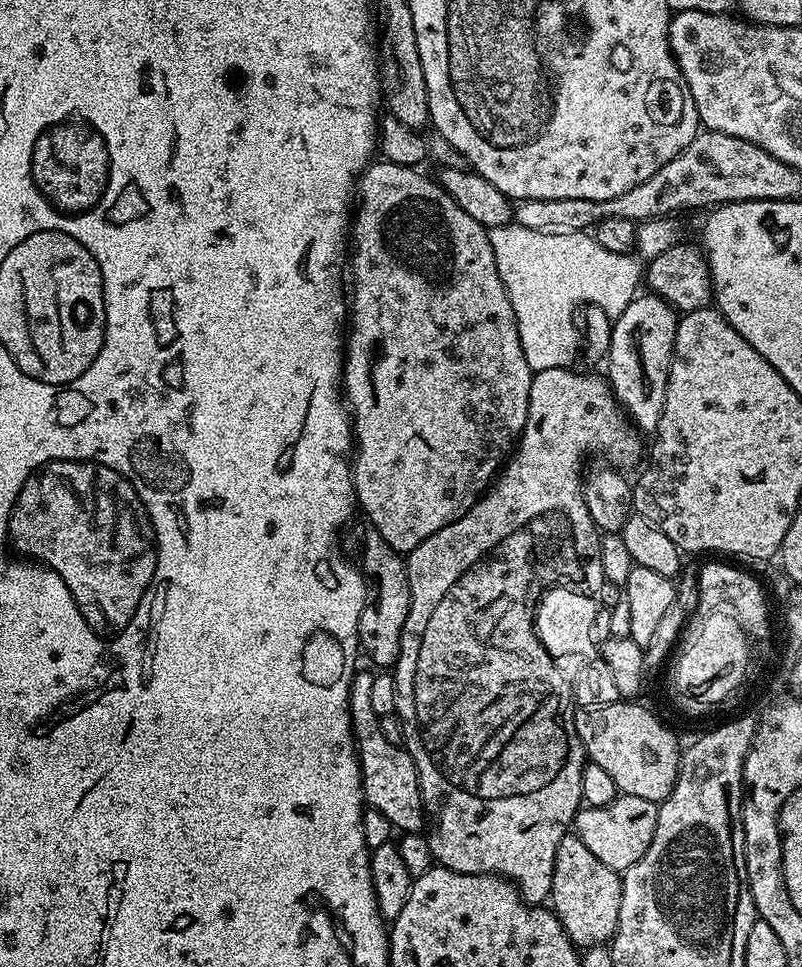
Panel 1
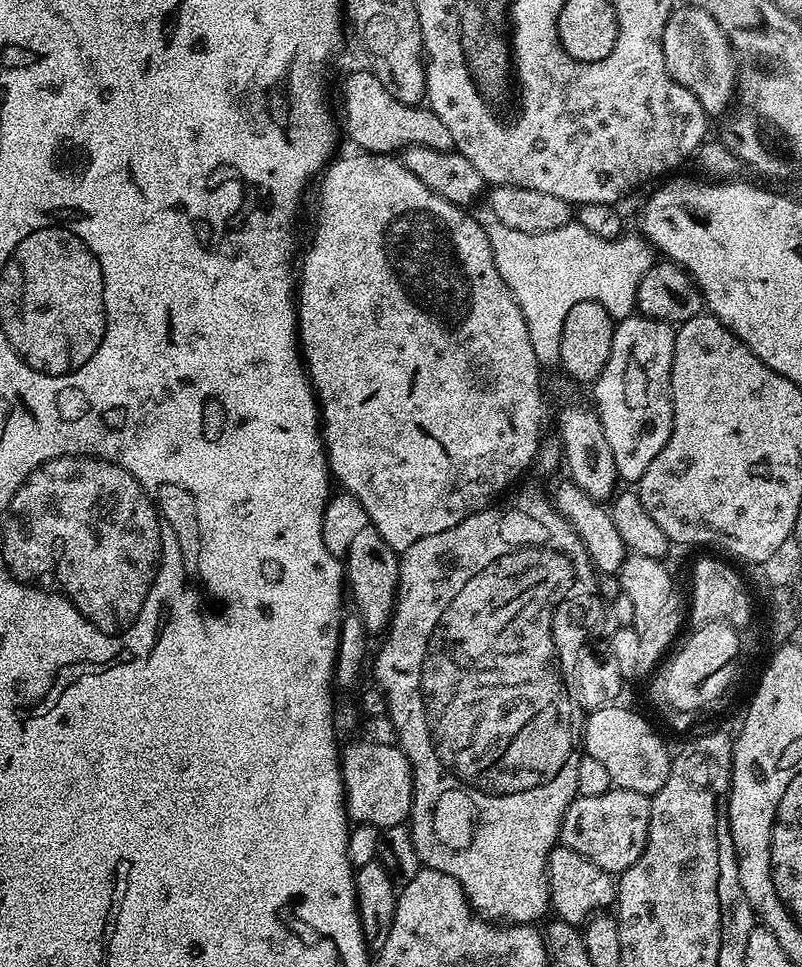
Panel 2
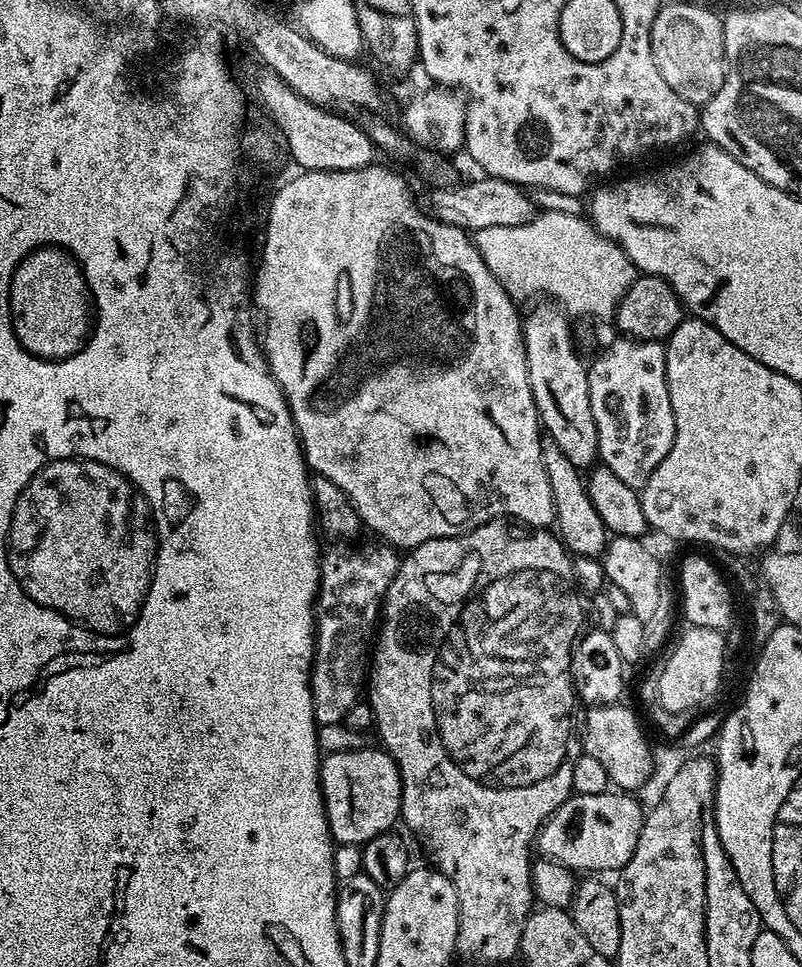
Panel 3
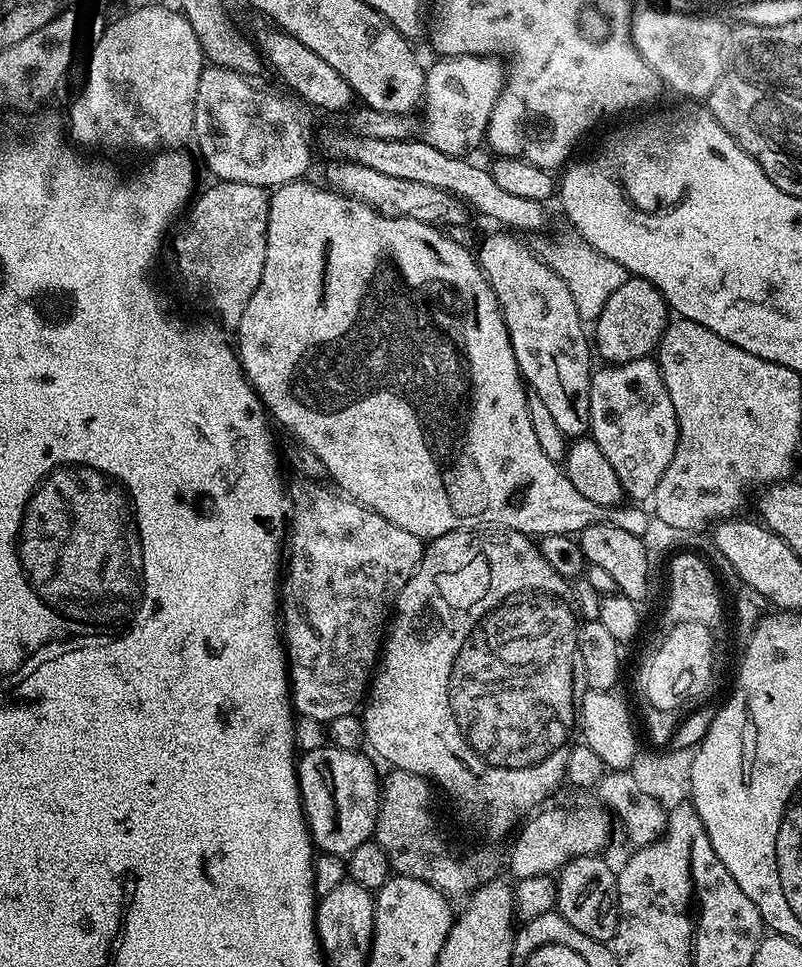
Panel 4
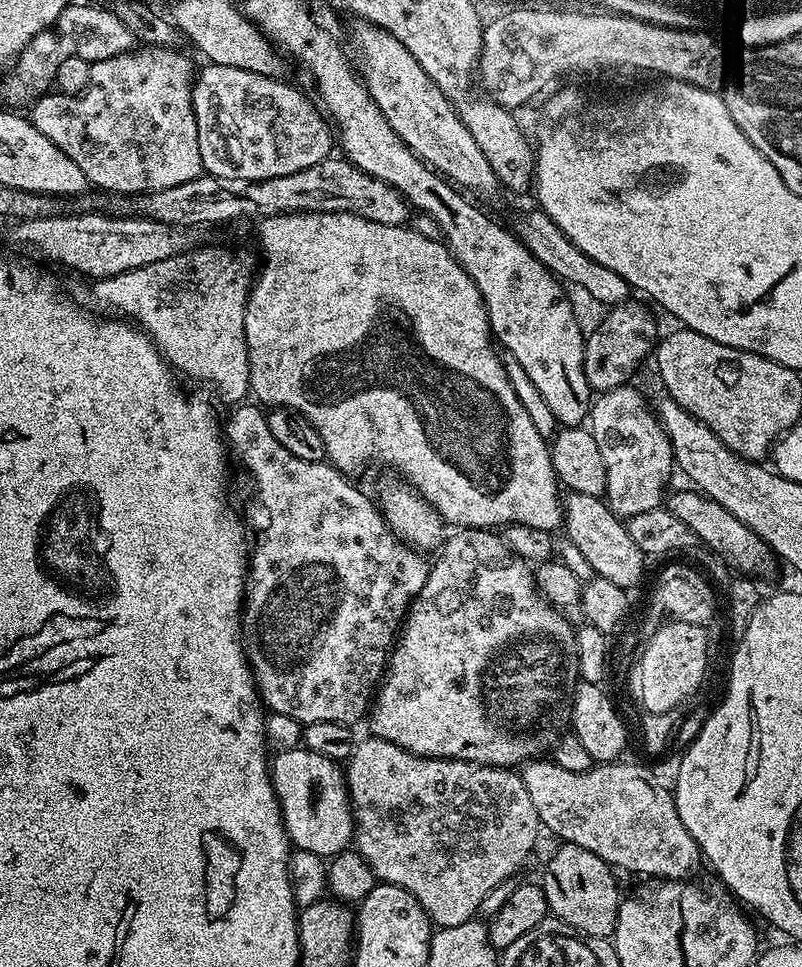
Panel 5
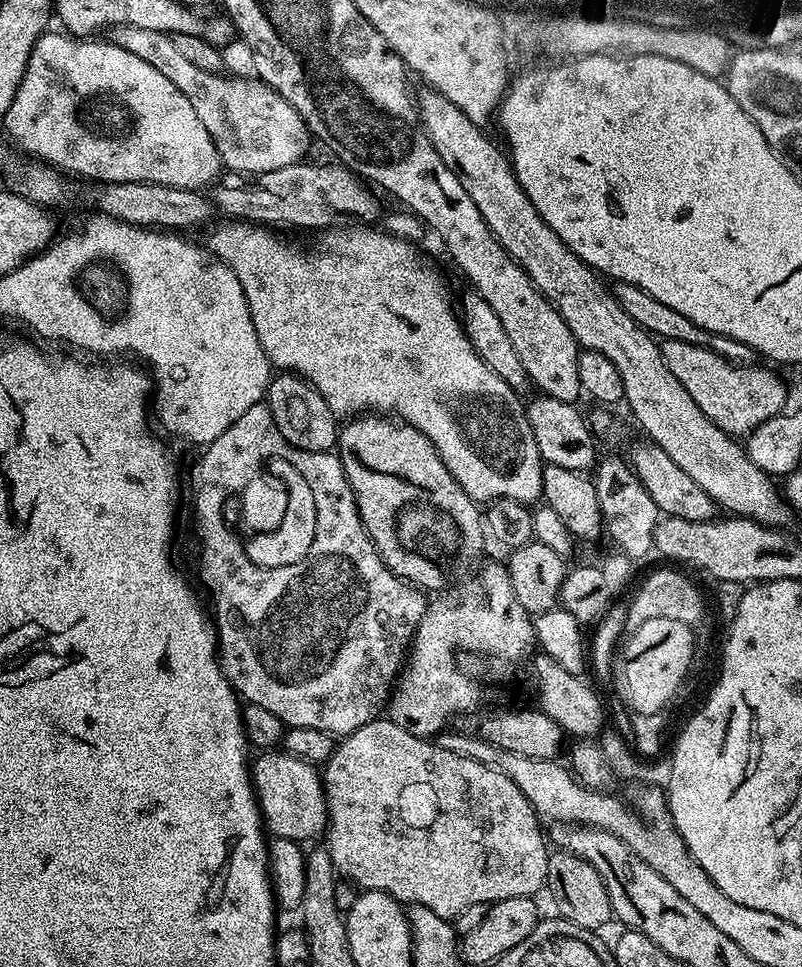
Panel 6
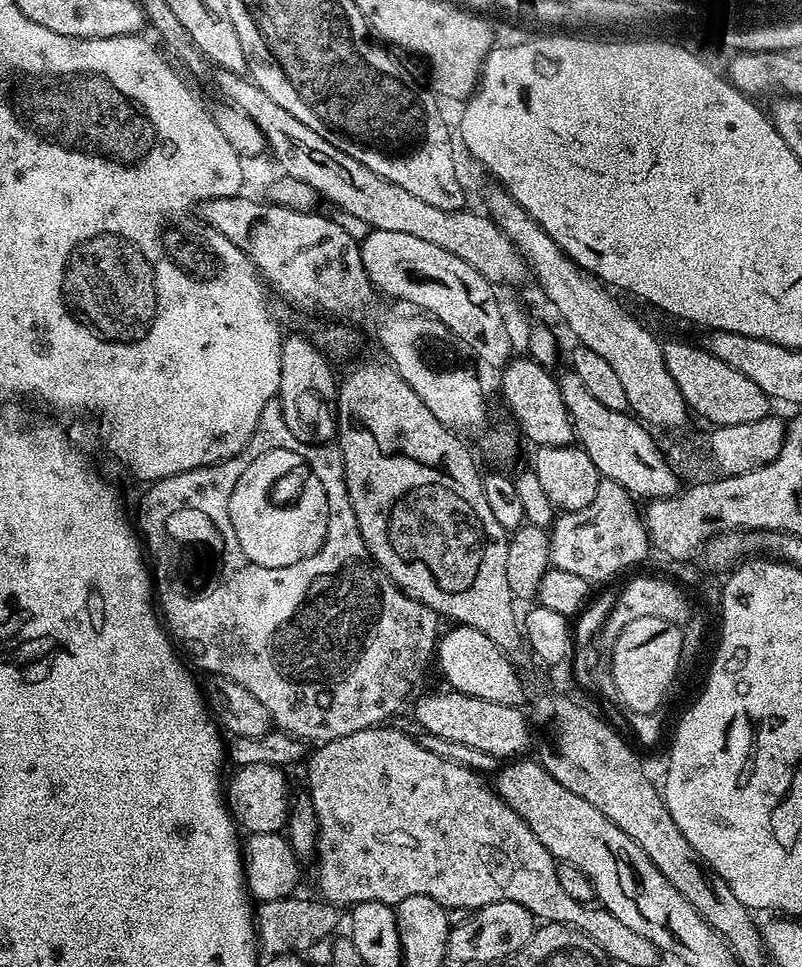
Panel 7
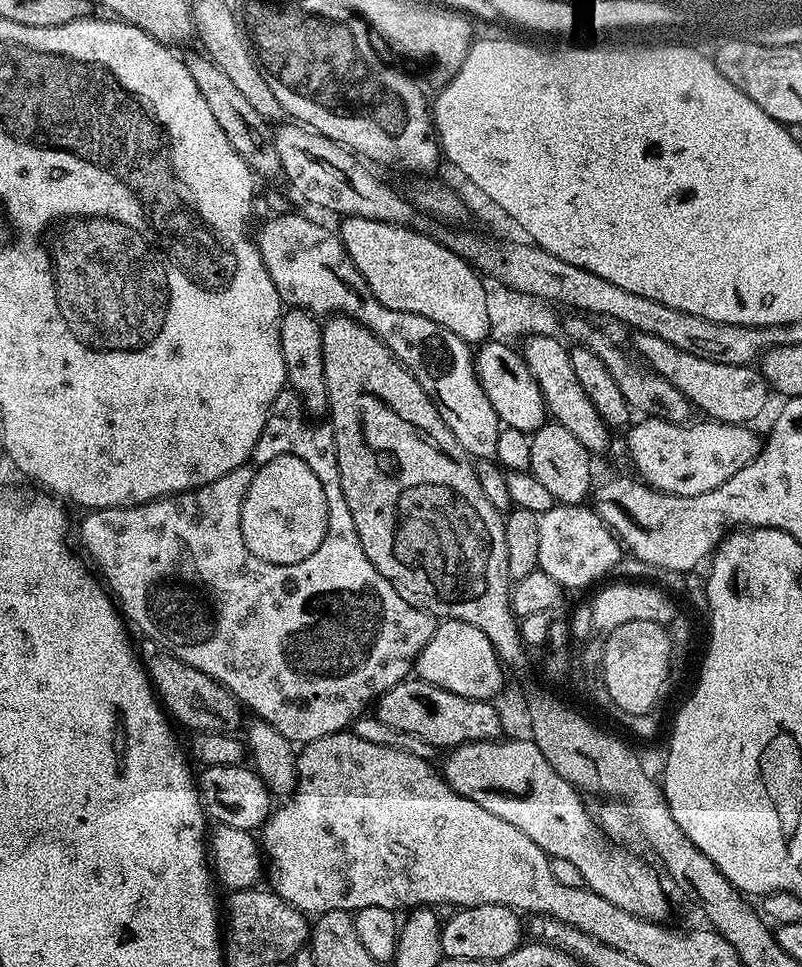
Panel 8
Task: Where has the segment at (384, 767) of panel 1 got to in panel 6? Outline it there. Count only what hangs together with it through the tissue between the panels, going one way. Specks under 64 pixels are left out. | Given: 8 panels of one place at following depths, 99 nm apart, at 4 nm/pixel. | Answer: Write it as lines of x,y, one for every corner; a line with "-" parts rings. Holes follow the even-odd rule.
264,750
258,756
250,771
260,802
263,827
273,837
281,836
297,842
312,842
323,837
328,827
328,803
324,797
321,769
285,750

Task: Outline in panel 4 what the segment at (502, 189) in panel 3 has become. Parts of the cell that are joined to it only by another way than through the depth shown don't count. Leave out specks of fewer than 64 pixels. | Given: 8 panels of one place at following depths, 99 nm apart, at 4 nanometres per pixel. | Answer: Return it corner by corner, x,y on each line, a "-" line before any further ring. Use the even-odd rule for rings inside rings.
349,160
328,162
324,168
323,183
334,192
341,192
344,196
361,200
363,204
370,205
375,212
380,212
384,216
410,218
414,222
439,226
444,230
459,224
468,224
470,220
468,205
454,194
438,190
438,186
426,186
410,178
390,178
390,174
382,174
382,170
353,164

